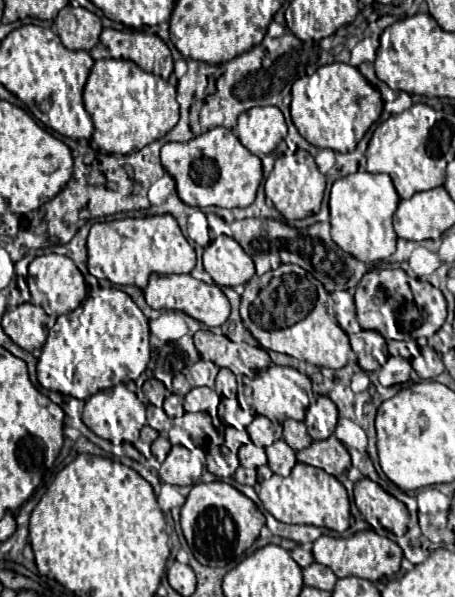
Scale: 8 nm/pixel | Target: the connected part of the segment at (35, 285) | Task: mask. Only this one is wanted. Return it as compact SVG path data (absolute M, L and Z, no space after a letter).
M60 254L38 256L30 262L28 288L32 294L32 304L42 306L46 310L46 314L50 314L54 318L76 310L86 296L86 282L84 282L82 272L76 268L76 264L68 256L60 256Z

